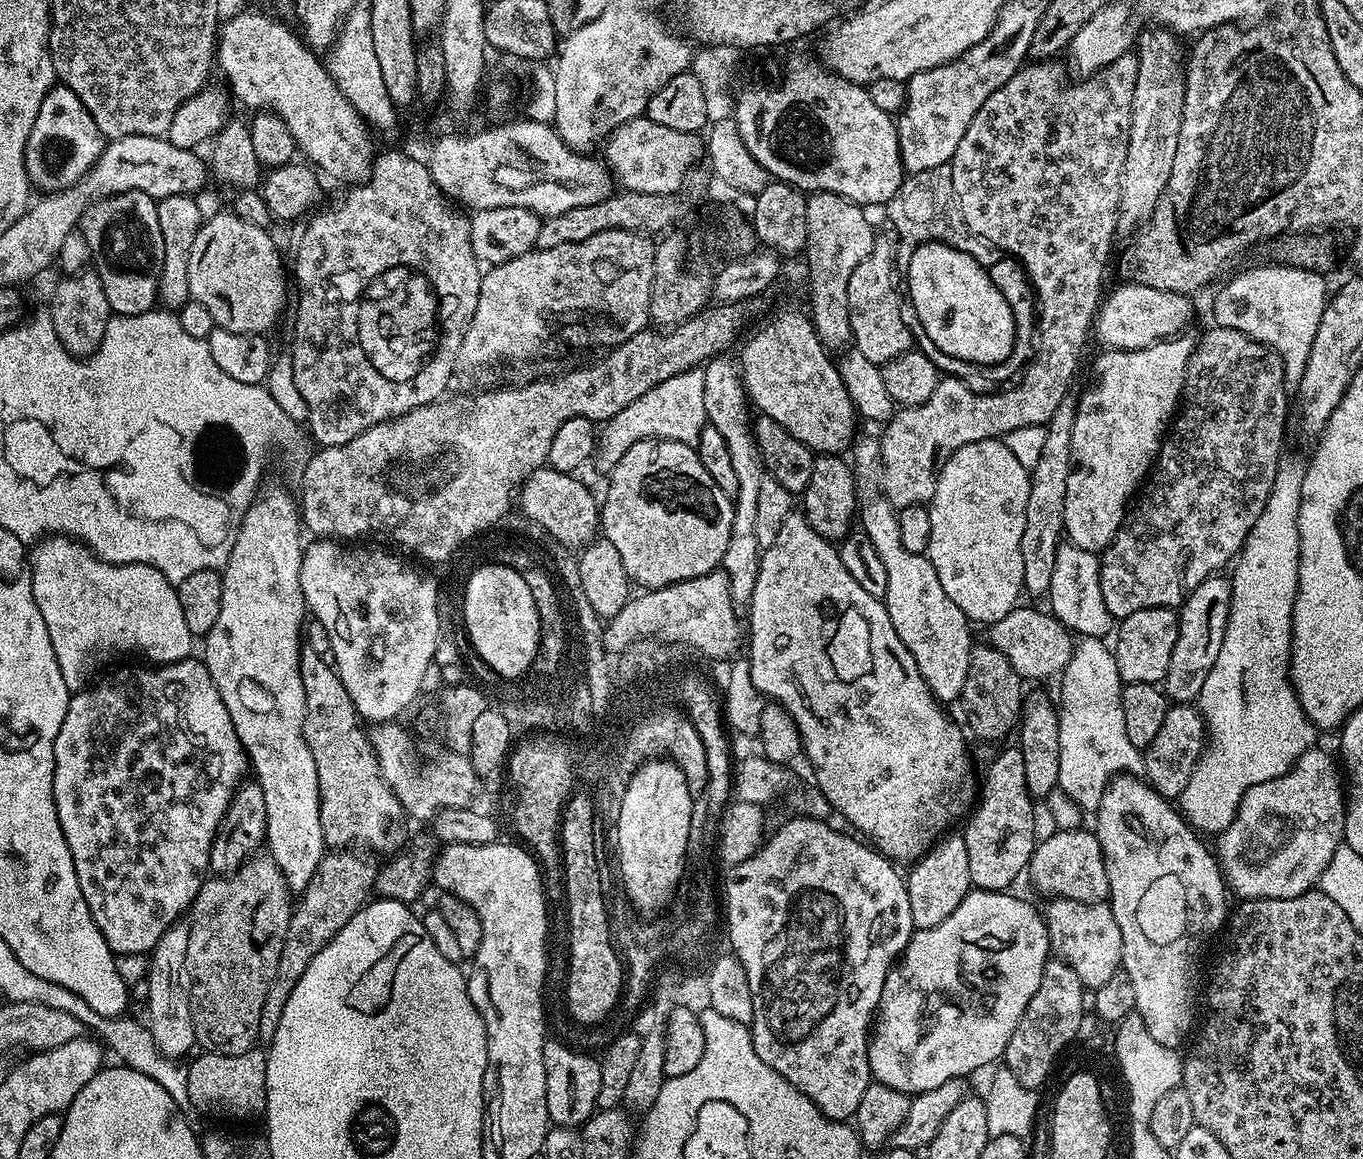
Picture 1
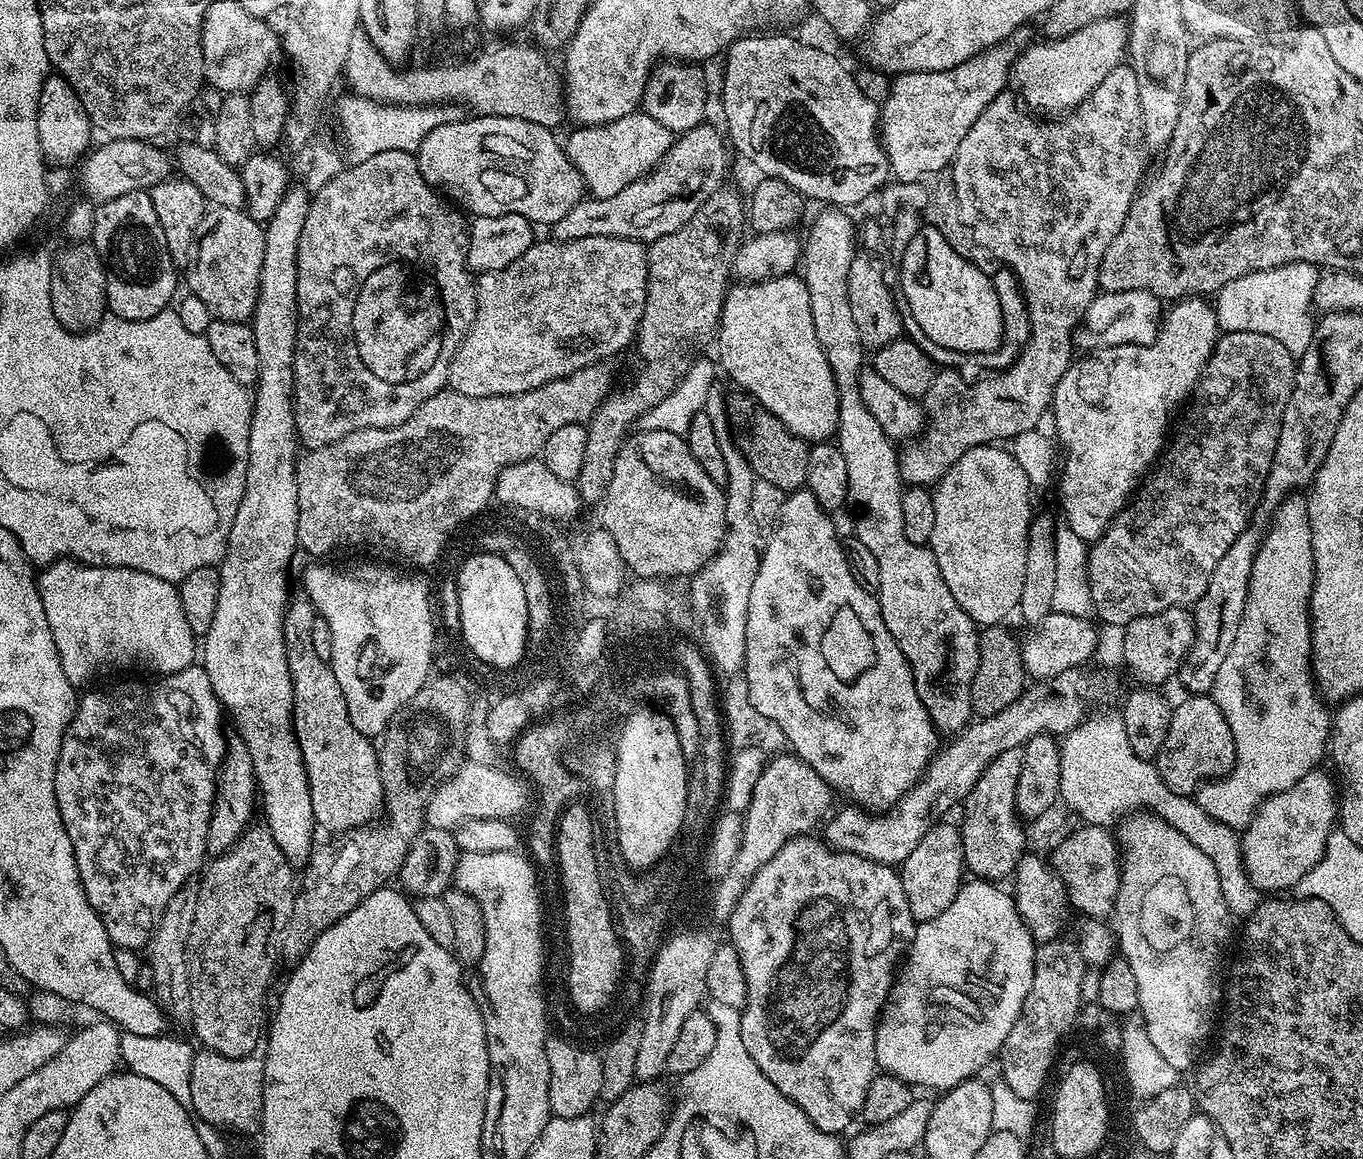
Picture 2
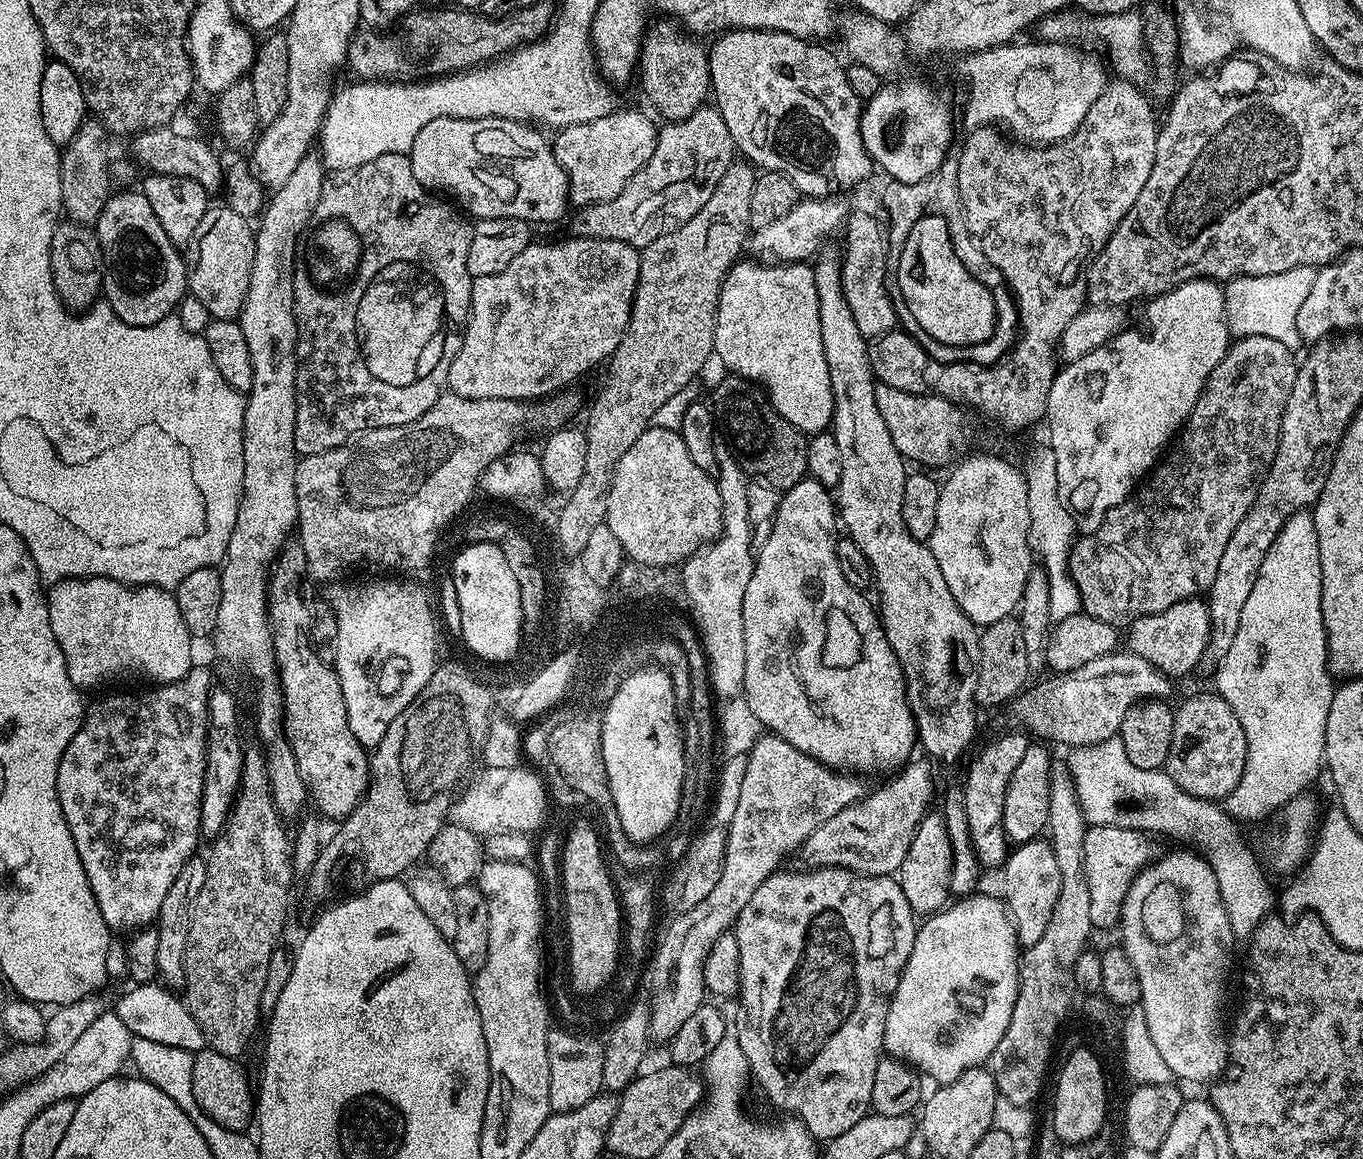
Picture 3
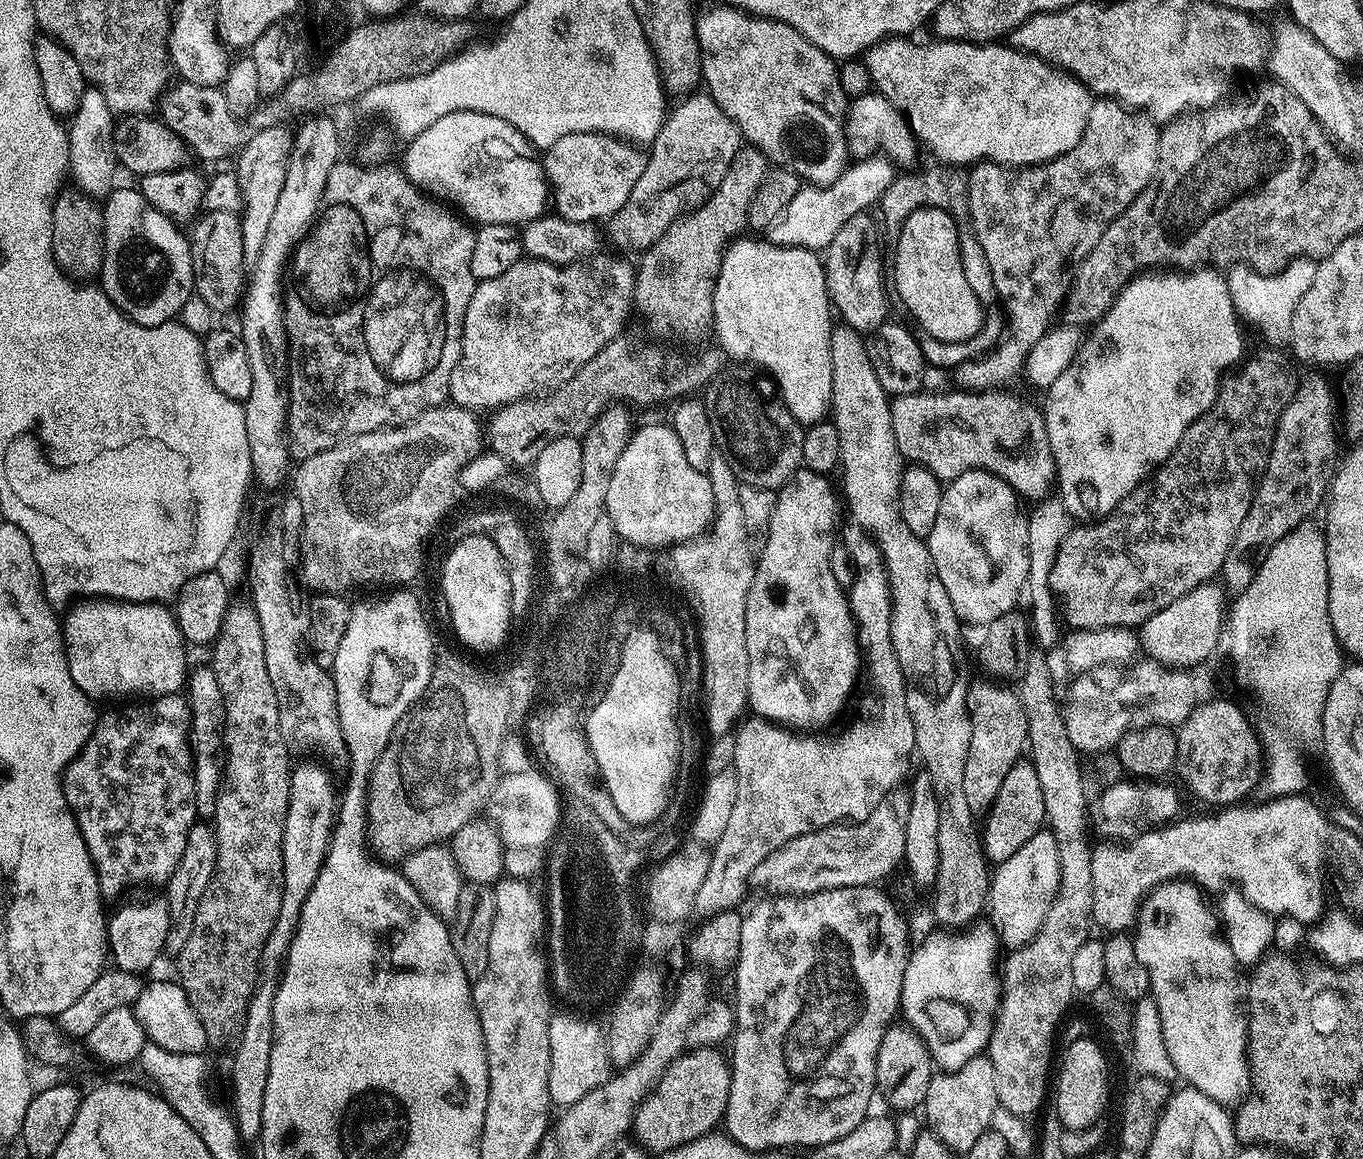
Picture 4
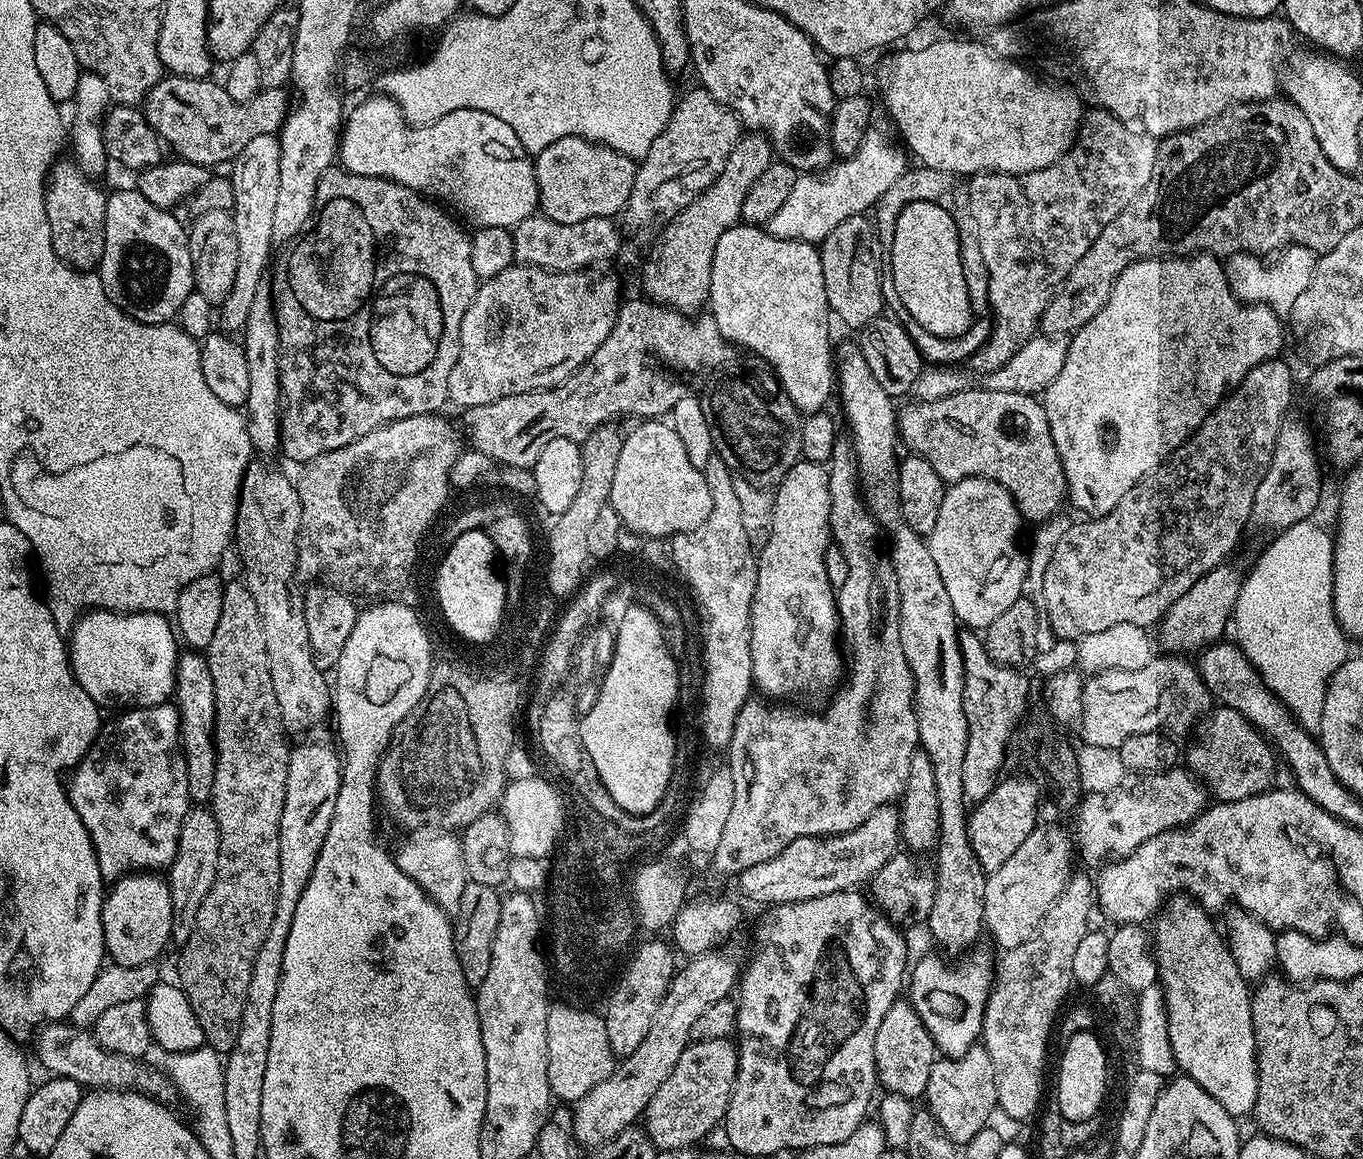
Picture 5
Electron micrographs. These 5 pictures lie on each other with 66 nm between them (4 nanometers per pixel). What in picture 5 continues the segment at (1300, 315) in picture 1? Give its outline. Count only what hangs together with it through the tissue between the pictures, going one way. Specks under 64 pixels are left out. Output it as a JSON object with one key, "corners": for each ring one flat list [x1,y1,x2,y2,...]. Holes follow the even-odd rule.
{"corners":[[1296,244,1292,248,1284,249,1278,258,1271,262,1239,252,1227,257,1224,272,1228,275,1228,285,1232,287,1237,300,1246,304,1264,304,1277,314,1288,314,1294,306,1294,298,1298,298,1298,294,1302,294,1302,290,1310,286,1310,278,1316,269,1317,259,1317,253]]}

